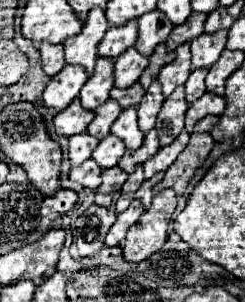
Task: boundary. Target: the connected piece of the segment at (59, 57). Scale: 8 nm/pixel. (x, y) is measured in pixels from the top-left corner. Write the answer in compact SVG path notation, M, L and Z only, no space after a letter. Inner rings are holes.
M41 42L39 52L41 52L41 66L43 66L43 72L45 72L47 76L55 76L55 74L63 68L63 64L65 64L63 46L61 46L61 44Z

